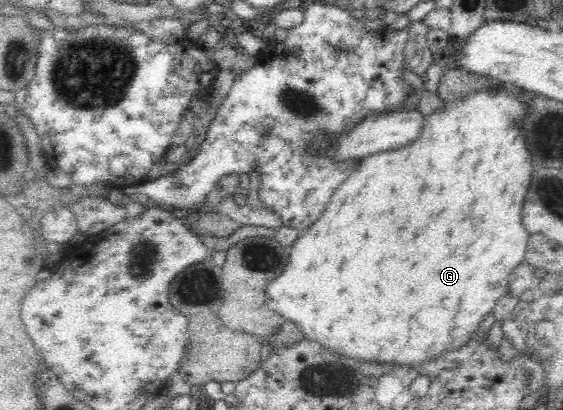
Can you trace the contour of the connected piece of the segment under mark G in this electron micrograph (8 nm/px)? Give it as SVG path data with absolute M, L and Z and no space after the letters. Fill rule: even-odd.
M484 89L466 95L462 101L445 102L442 109L424 116L422 135L410 145L394 151L378 152L360 161L352 177L346 179L332 194L323 213L310 227L299 233L288 253L288 265L265 287L265 300L269 309L283 321L292 322L302 331L306 340L317 341L320 347L337 353L346 359L358 359L364 363L397 365L398 367L418 367L424 361L442 357L464 347L479 330L482 321L492 313L496 303L506 296L508 276L520 263L525 262L528 231L522 226L520 213L524 203L524 193L530 183L530 159L520 137L519 121L525 114L525 105L515 95L503 89Z

